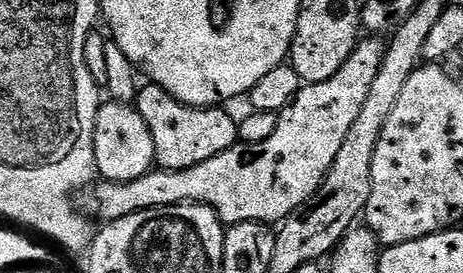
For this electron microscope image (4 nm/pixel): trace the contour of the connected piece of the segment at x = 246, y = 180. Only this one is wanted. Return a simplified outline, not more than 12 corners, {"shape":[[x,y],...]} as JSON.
{"shape":[[364,36],[333,79],[300,88],[265,143],[185,171],[100,180],[106,223],[209,207],[271,227],[306,205],[386,54]]}

